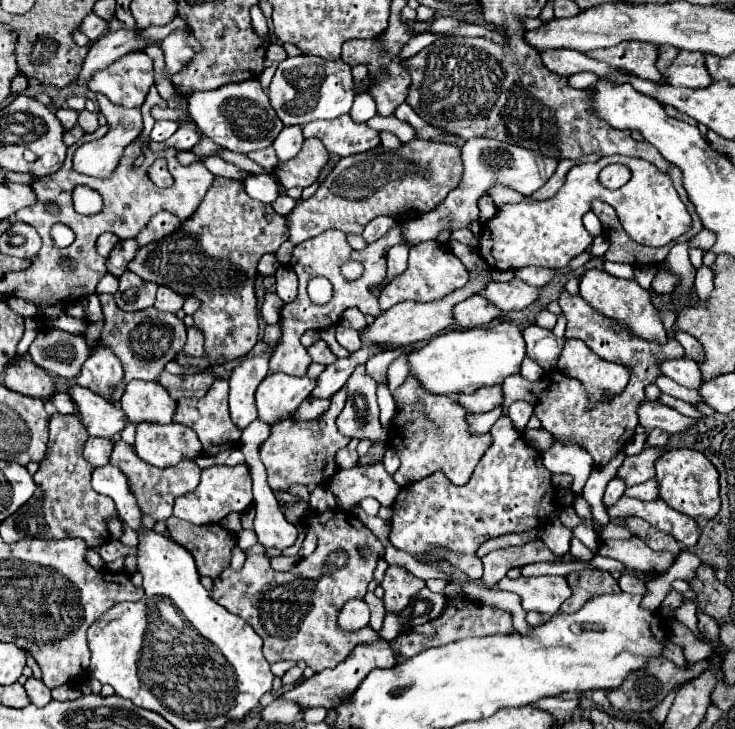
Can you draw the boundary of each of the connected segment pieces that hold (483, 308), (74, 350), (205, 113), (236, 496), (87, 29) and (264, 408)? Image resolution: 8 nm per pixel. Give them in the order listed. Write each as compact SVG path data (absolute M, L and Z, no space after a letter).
M472 295L470 299L466 299L454 307L456 325L464 327L464 329L486 325L494 319L502 319L502 315L504 313L482 295Z
M44 329L30 345L30 359L48 373L64 379L76 379L84 361L90 357L90 345L82 333Z
M250 79L246 83L230 83L214 91L196 91L190 97L190 117L204 137L234 153L252 153L266 149L284 129L258 79Z
M246 465L238 467L210 467L204 469L204 485L198 485L192 493L186 493L176 499L174 503L174 517L184 519L188 523L206 525L206 523L218 523L232 511L246 511L252 505L252 479Z
M90 13L82 23L80 23L80 31L90 39L96 41L100 35L104 35L108 31L108 23L98 19L94 13Z
M270 373L256 389L258 417L266 423L272 419L288 419L294 415L298 405L312 393L316 379L292 377L286 373Z

